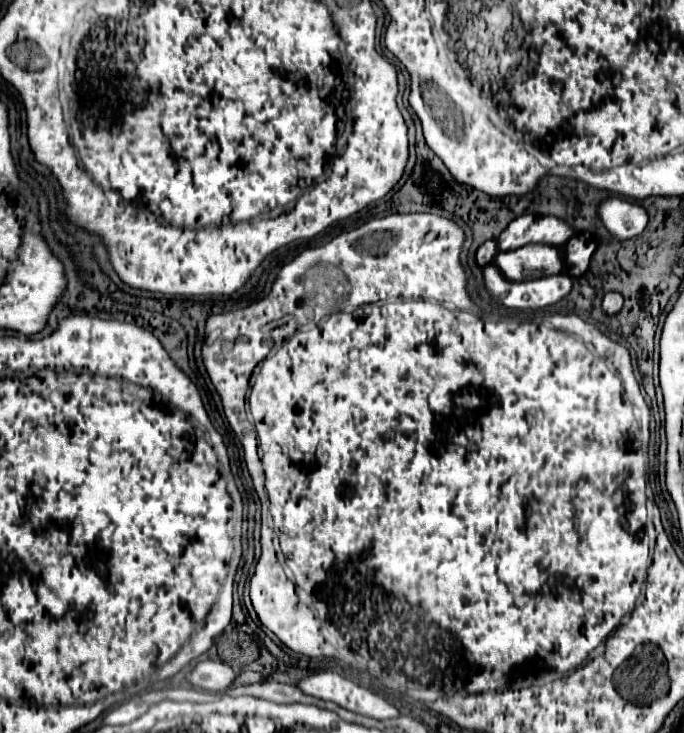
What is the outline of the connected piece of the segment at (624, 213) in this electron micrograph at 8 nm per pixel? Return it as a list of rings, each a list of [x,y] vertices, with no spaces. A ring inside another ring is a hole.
[[[617,196],[605,198],[599,204],[597,214],[603,226],[607,228],[607,232],[619,242],[639,236],[649,222],[643,206],[625,198],[617,198]]]

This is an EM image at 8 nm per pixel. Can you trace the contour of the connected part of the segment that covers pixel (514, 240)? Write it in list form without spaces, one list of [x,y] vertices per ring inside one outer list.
[[[525,214],[515,218],[497,238],[499,252],[517,250],[527,244],[549,244],[549,246],[563,246],[571,236],[573,228],[567,222],[555,216],[535,216]]]

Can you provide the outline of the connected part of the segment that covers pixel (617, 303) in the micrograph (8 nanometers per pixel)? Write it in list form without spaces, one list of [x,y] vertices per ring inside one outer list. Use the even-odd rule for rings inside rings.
[[[607,292],[607,294],[603,296],[601,308],[603,308],[603,312],[605,312],[607,316],[617,314],[617,312],[621,310],[621,306],[623,306],[623,296],[621,296],[621,294],[617,294],[617,292]]]

